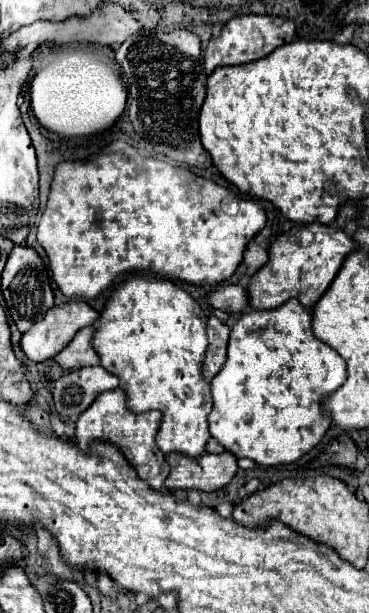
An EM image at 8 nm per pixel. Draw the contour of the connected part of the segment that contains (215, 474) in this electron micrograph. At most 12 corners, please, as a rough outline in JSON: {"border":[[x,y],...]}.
{"border":[[168,454],[170,490],[214,492],[236,476],[238,458]]}

